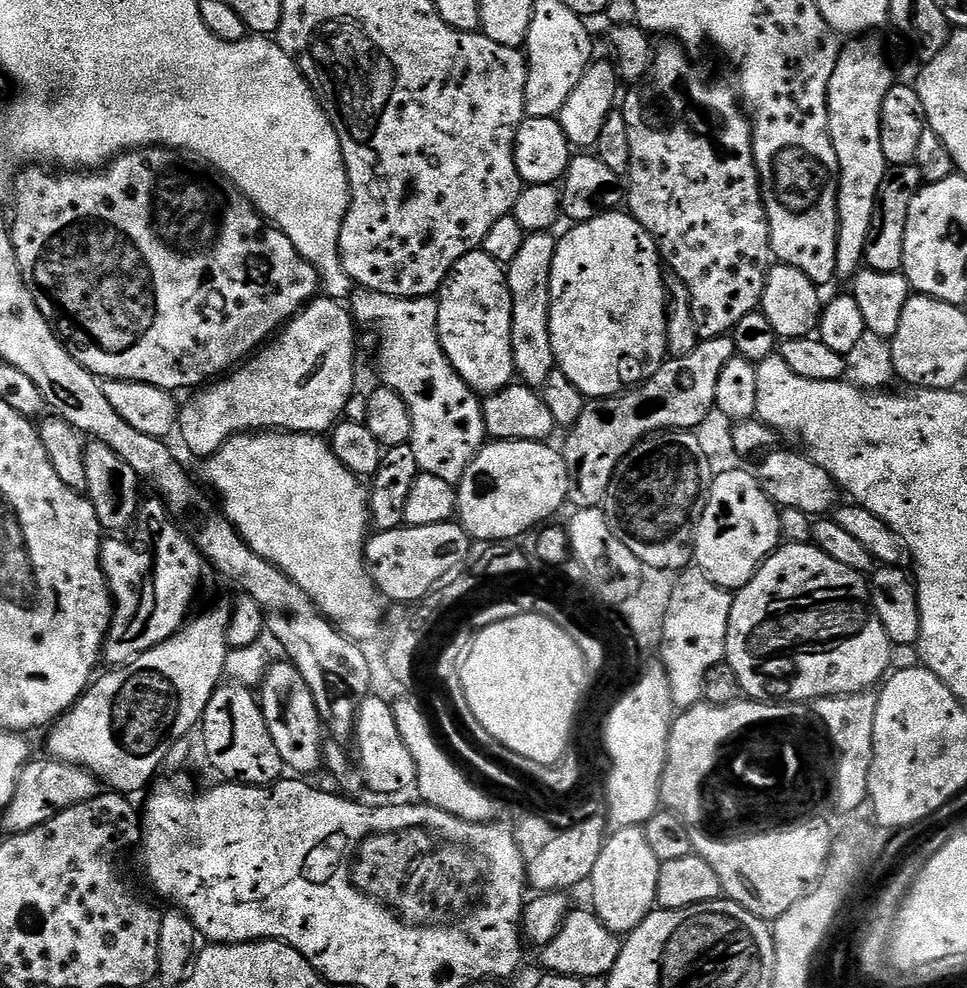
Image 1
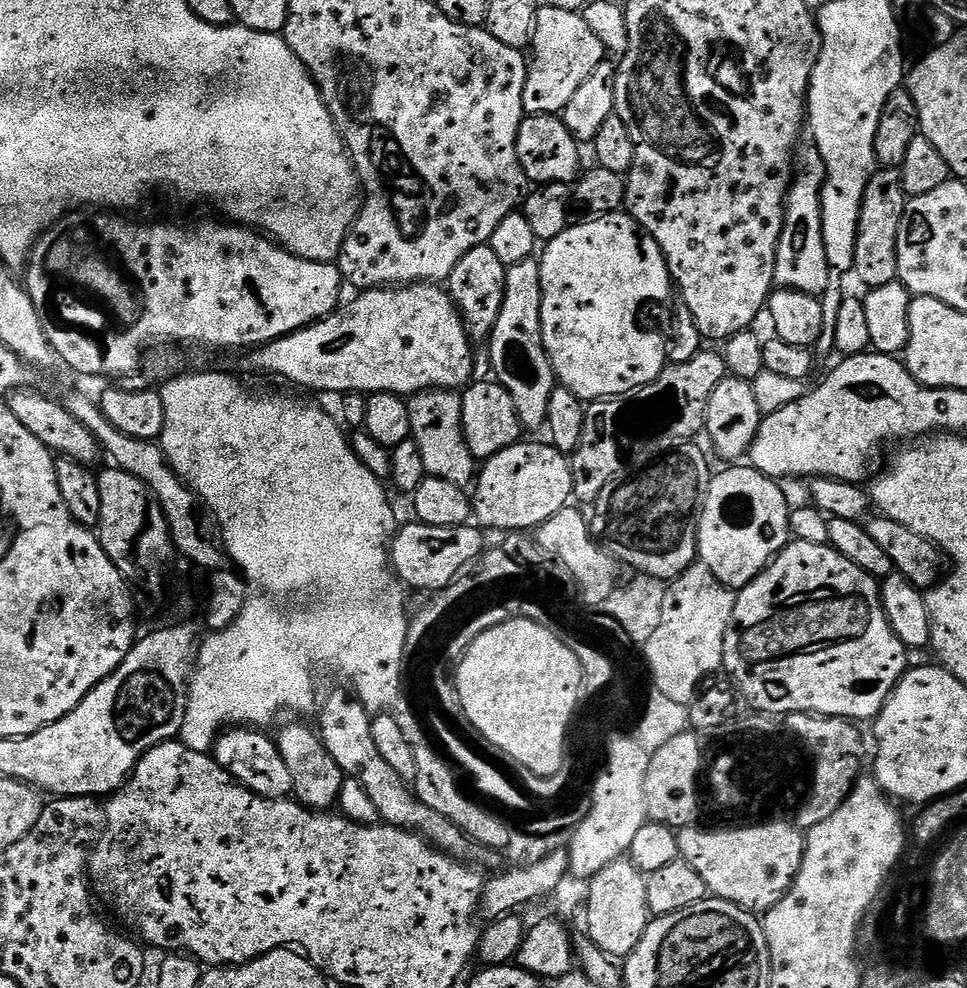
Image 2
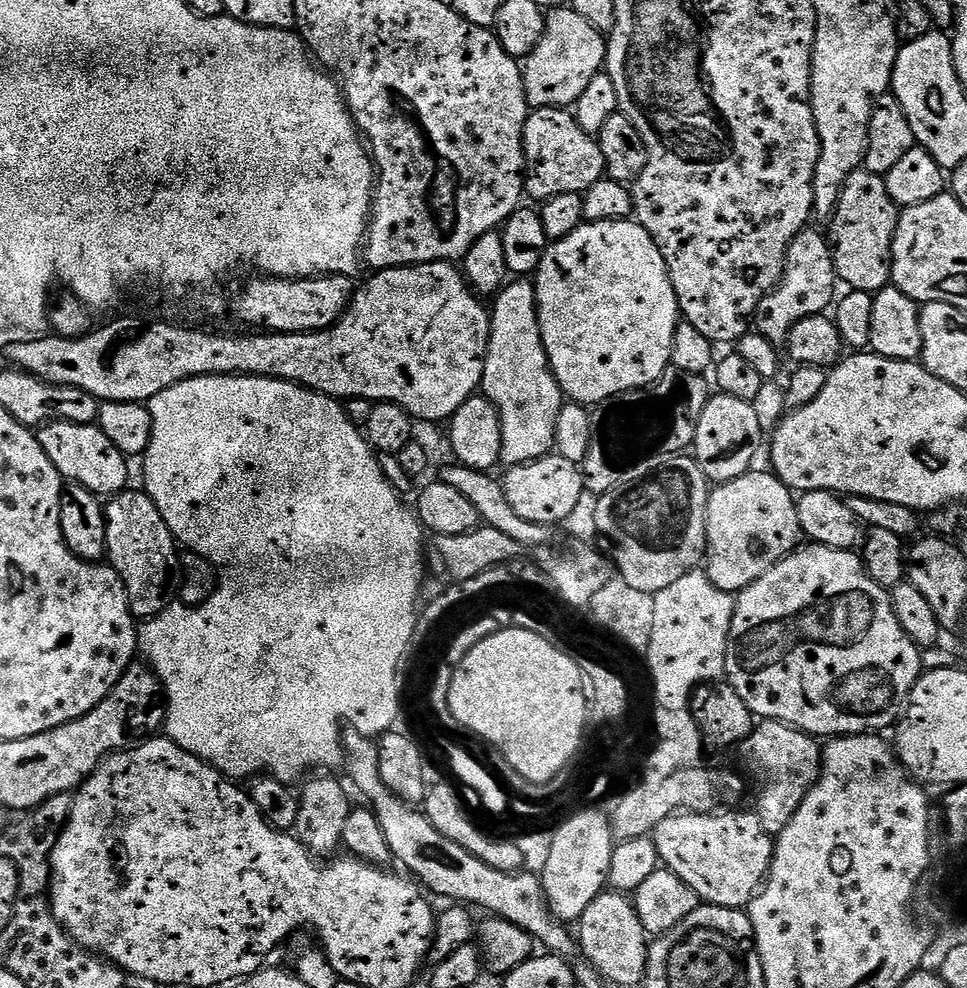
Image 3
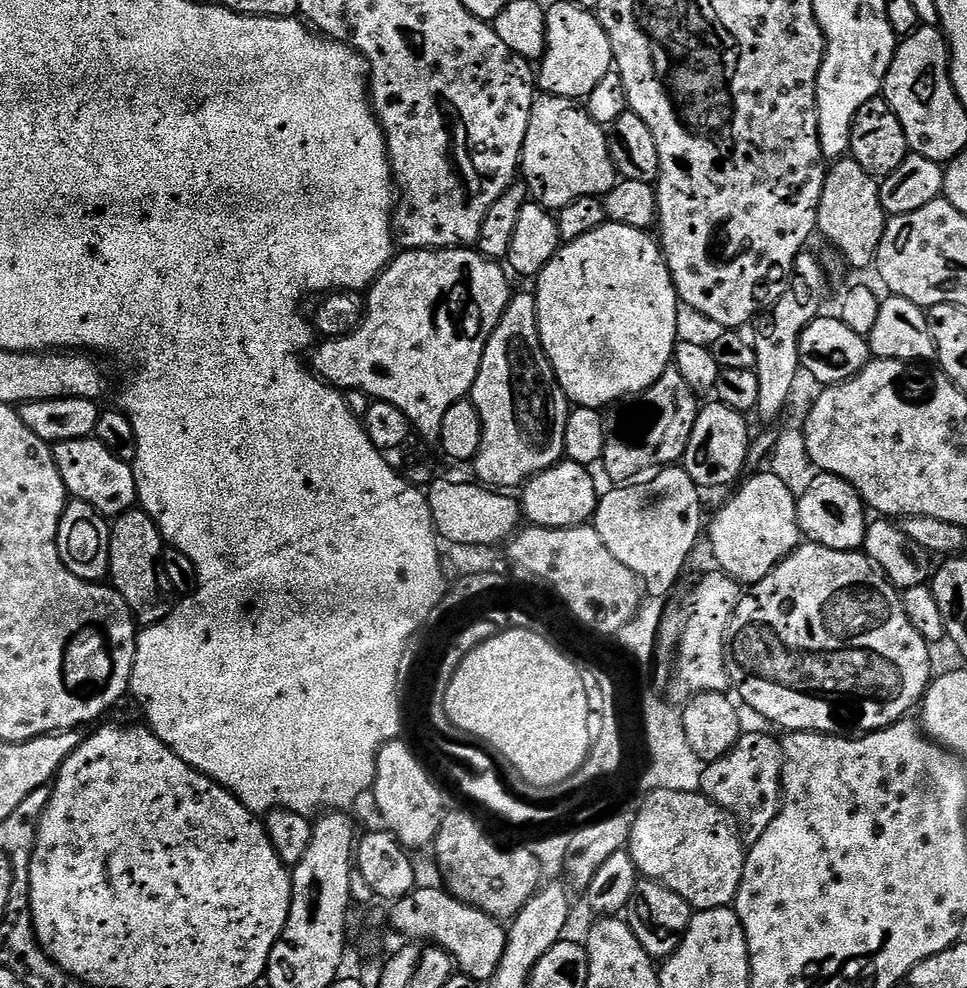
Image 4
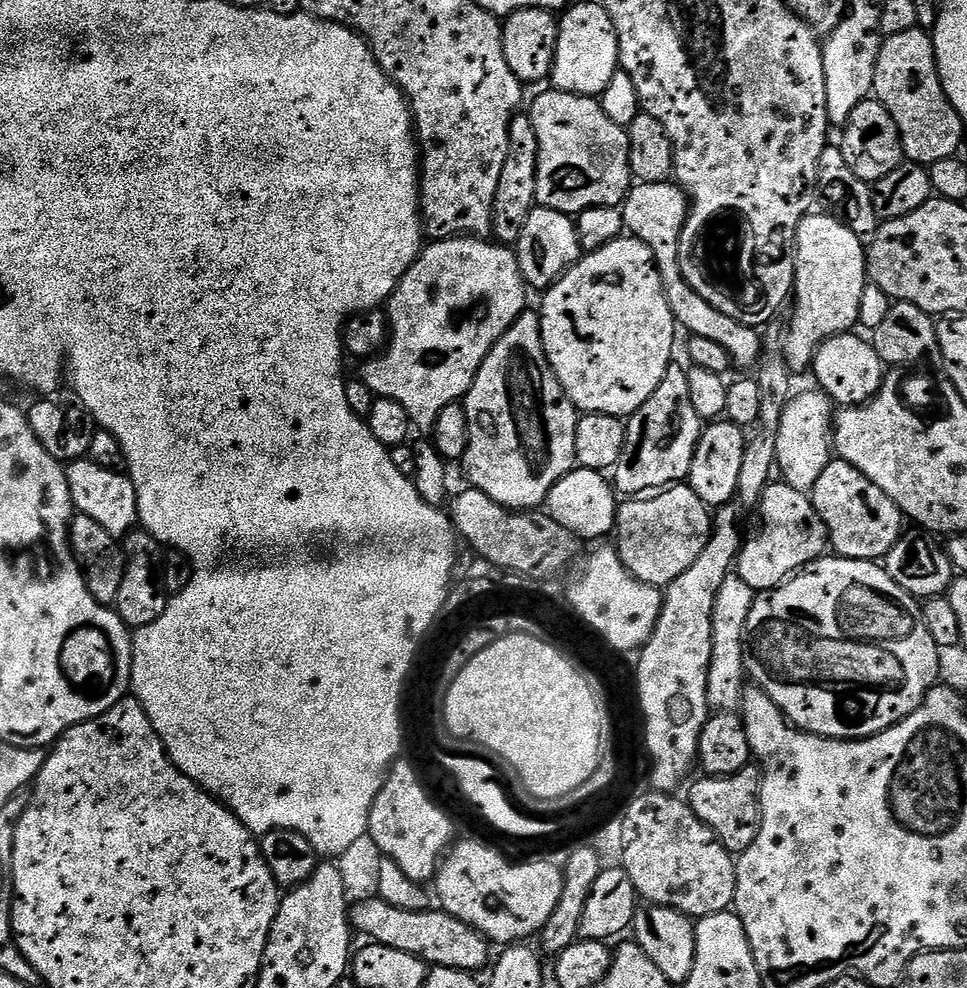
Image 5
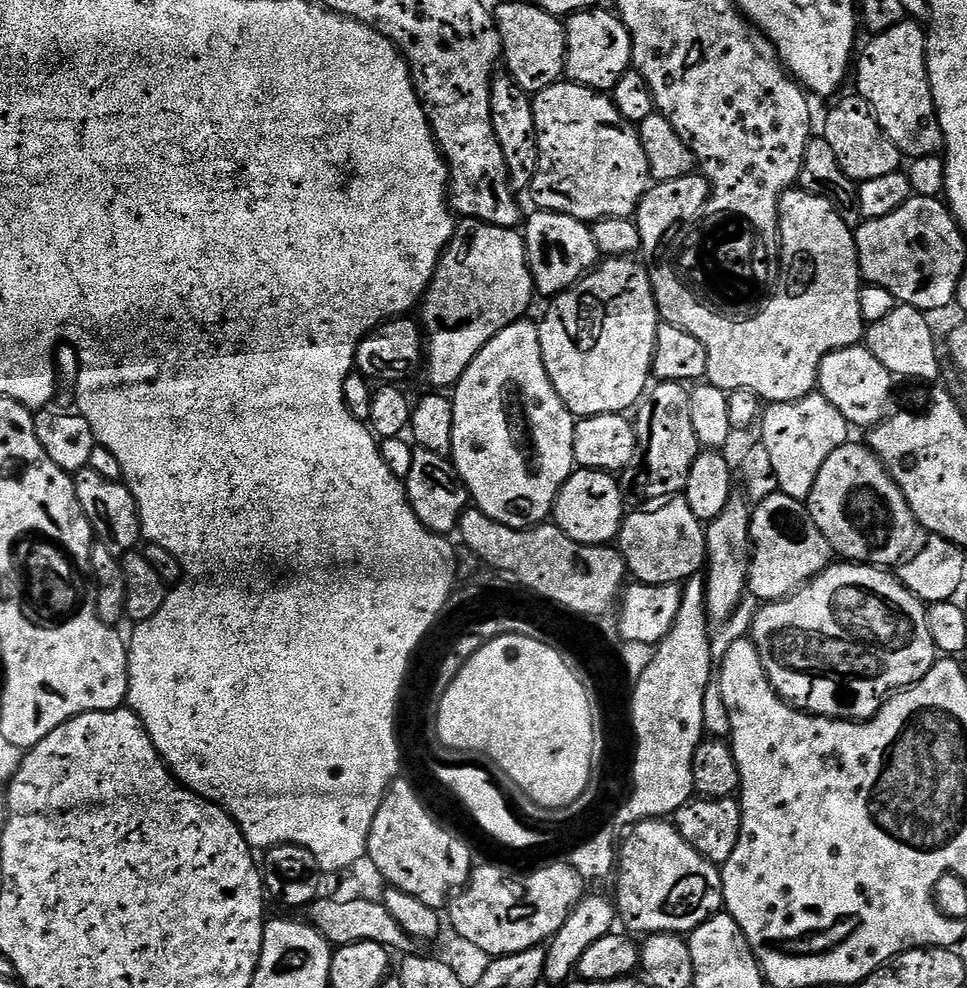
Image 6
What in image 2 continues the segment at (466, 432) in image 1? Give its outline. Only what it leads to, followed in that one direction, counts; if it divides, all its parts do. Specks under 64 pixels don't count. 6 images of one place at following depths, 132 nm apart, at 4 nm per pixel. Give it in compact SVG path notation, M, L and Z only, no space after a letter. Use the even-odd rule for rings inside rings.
M432 389L416 393L408 400L411 439L418 442L427 475L465 487L476 474L476 459L470 454L461 426L461 395L452 390Z

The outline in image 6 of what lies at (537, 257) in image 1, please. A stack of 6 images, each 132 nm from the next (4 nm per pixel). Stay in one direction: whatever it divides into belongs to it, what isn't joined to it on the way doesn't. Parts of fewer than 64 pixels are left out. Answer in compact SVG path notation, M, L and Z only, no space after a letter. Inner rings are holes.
M528 318L506 326L466 366L450 396L454 410L454 438L451 461L468 487L471 503L492 520L508 528L527 530L553 515L556 495L576 468L574 430L577 417L558 398L542 362L540 330Z

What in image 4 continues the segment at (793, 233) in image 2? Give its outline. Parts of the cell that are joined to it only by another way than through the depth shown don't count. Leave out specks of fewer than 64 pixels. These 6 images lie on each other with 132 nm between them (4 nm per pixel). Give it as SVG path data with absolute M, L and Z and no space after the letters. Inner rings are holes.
M805 250L796 259L794 273L794 287L785 292L782 299L777 300L771 309L772 329L765 336L754 340L756 350L756 366L754 371L758 374L758 402L755 415L761 416L764 422L776 422L774 420L785 415L787 400L790 398L790 386L800 370L800 335L802 330L811 320L821 315L820 291L824 288L824 268Z

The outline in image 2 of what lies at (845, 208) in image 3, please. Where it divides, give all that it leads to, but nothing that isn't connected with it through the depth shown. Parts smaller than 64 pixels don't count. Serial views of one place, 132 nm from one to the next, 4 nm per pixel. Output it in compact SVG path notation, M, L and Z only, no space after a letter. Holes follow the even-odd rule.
M877 170L872 173L866 192L862 194L858 242L854 246L854 276L865 284L865 289L886 286L897 279L898 226L902 226L905 203L906 197L899 171Z

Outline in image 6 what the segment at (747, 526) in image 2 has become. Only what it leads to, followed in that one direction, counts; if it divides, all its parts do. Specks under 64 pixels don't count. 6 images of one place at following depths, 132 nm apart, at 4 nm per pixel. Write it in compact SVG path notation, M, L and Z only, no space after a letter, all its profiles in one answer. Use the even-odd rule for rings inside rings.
M781 491L757 503L752 509L752 563L748 566L748 587L760 602L782 600L799 592L833 563L830 542L814 526L812 515L801 501Z

